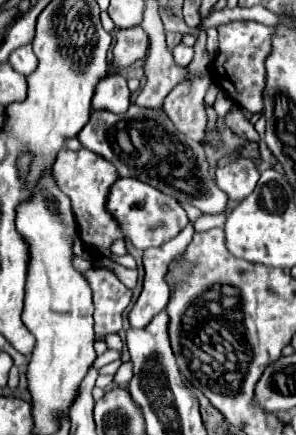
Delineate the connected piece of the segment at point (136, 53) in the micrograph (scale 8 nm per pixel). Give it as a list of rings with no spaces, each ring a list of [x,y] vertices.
[[[127,28],[117,30],[117,38],[113,44],[113,66],[115,68],[127,68],[137,60],[145,58],[149,44],[149,36],[143,32],[143,28]]]

